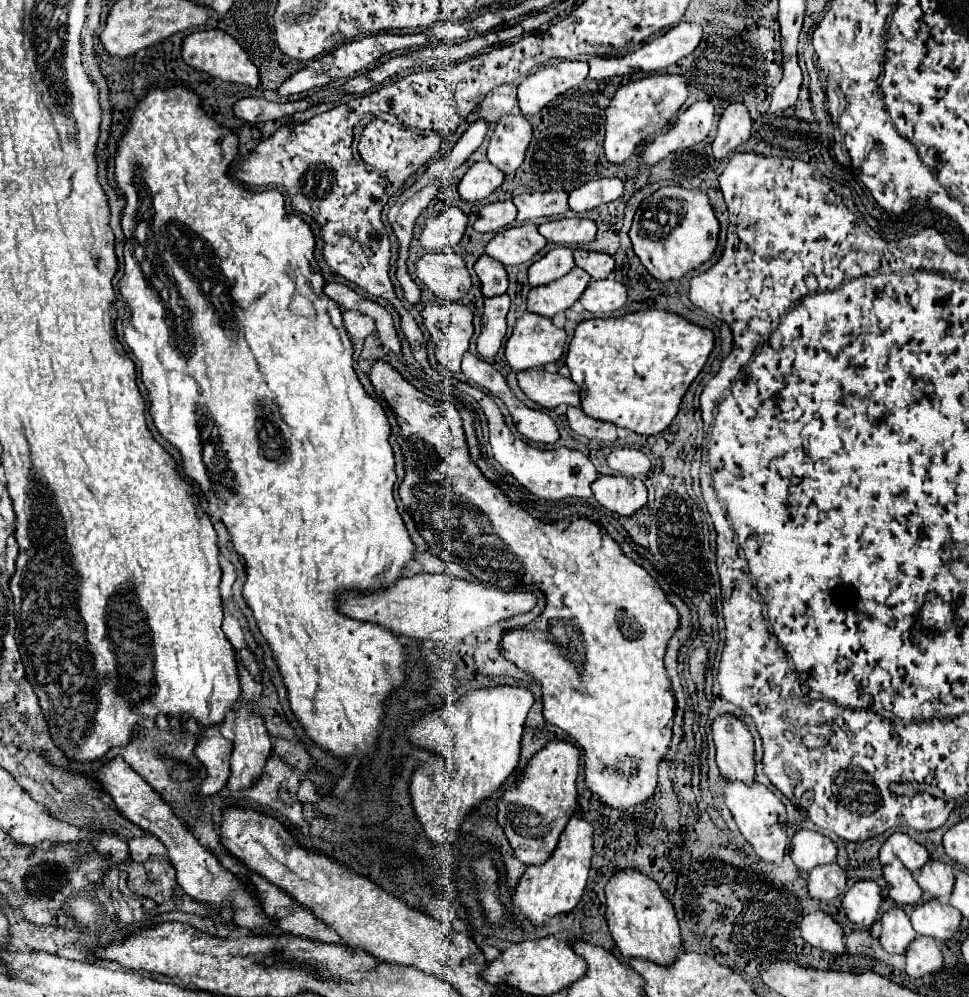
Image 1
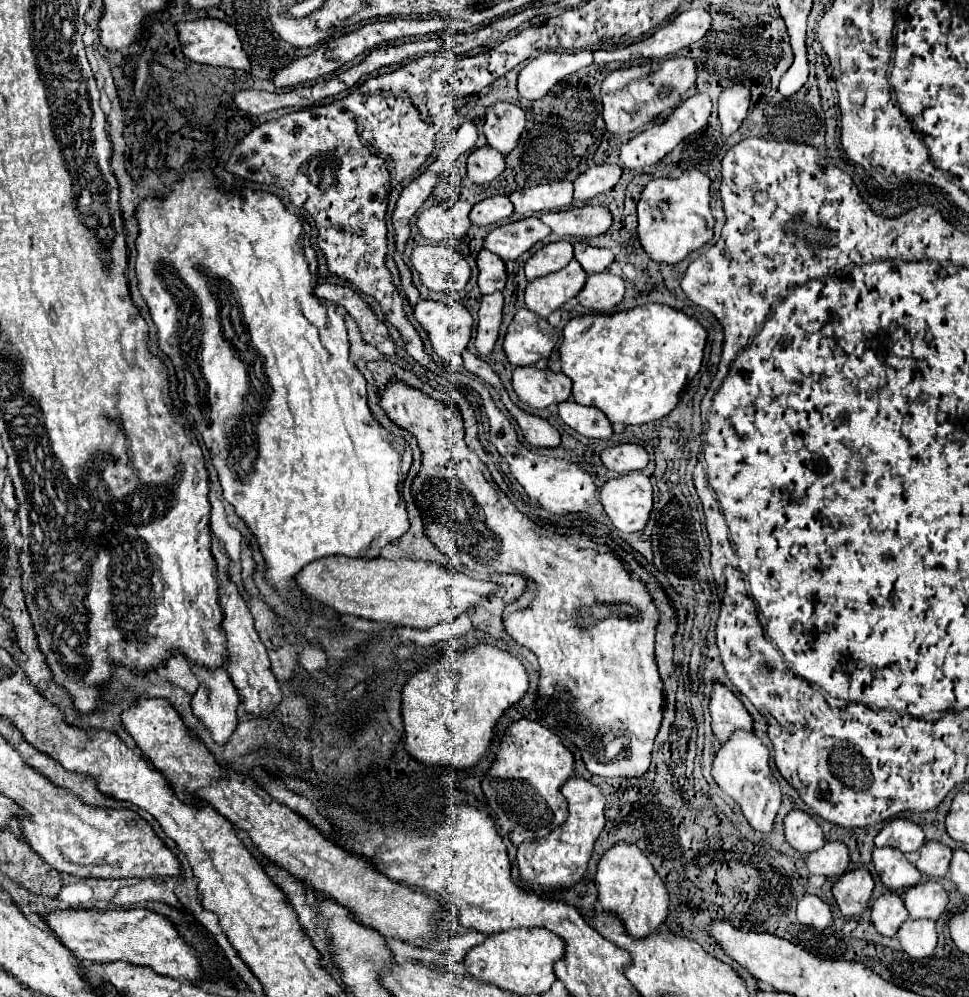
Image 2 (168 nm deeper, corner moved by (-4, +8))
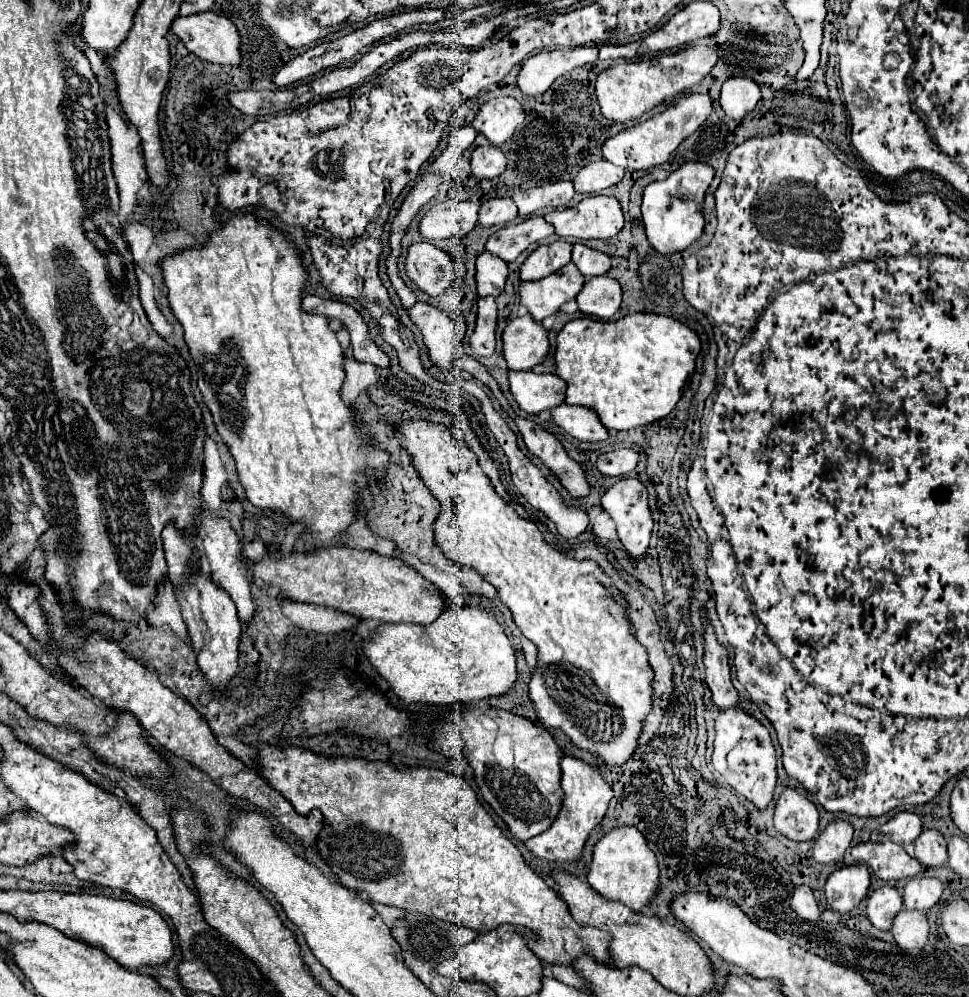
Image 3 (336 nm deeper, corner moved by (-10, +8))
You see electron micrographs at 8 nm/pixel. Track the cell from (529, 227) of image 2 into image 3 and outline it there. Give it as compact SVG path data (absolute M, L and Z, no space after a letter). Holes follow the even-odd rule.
M533 216L533 218L527 218L525 222L511 224L491 234L485 250L499 256L505 262L513 262L531 244L545 240L549 236L553 236L553 226L549 226L545 218Z

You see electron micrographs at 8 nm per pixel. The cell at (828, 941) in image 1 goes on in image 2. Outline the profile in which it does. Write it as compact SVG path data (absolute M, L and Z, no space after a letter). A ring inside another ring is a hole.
M807 894L803 900L797 904L797 918L805 926L813 926L817 930L825 930L827 926L833 924L833 914L831 906L825 904L819 896Z

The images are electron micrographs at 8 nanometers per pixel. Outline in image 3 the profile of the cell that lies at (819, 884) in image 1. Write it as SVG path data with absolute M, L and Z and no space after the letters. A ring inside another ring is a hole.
M837 818L813 840L813 858L819 864L839 862L851 846L853 826L845 818Z

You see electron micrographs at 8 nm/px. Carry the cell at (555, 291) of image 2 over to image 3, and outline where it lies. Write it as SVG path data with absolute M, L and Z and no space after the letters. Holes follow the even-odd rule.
M569 262L559 272L543 280L521 282L519 300L523 306L527 306L533 320L541 322L545 316L559 312L565 302L573 300L583 288L583 282L583 274L573 262Z

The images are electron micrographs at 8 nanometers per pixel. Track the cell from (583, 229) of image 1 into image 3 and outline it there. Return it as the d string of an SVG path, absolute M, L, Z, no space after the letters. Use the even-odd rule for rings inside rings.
M611 196L583 198L571 208L545 214L545 220L553 224L559 238L575 240L607 240L623 228L621 206Z

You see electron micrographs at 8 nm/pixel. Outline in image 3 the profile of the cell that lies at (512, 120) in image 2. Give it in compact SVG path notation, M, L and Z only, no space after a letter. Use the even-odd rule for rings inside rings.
M493 98L479 108L471 126L493 146L501 146L513 136L523 120L525 112L515 98Z

